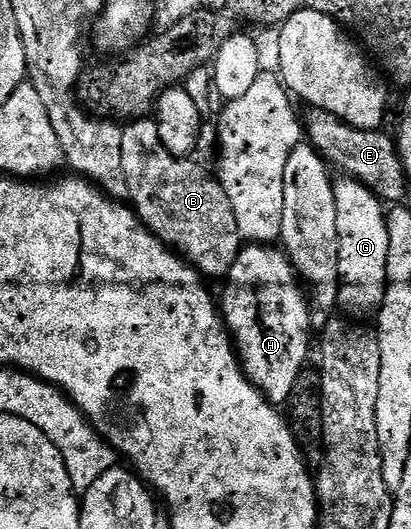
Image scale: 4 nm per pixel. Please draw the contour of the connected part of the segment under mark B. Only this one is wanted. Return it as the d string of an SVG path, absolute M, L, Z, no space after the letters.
M148 117L146 119L130 120L123 127L121 133L121 169L125 173L125 185L127 186L127 199L130 206L133 208L139 220L145 224L153 234L160 239L161 242L167 244L168 247L174 249L178 254L182 255L191 266L198 269L199 274L206 277L208 280L219 279L222 280L233 269L233 261L237 261L239 252L241 250L241 236L237 229L237 217L233 213L233 201L229 201L229 193L225 193L225 189L219 184L218 178L214 174L211 175L199 163L194 163L194 158L186 157L179 158L169 151L161 141L159 136L159 124L154 118Z

